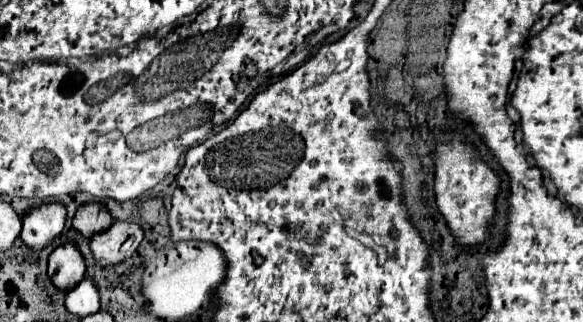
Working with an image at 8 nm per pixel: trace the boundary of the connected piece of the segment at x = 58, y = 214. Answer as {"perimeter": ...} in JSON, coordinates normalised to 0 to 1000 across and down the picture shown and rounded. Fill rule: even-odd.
{"perimeter":[[[70,634],[39,665],[36,745],[57,770],[70,776],[84,764],[111,702],[111,640],[108,634]]]}

